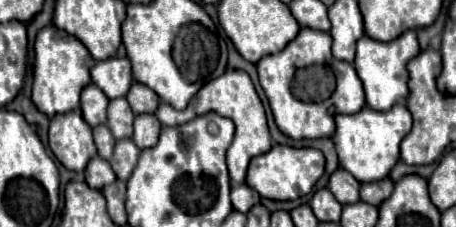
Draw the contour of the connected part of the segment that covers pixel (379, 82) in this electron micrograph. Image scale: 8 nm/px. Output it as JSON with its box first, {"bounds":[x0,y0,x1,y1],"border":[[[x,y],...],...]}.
{"bounds":[354,29,420,111],"border":[[[412,29],[404,31],[400,37],[396,37],[392,41],[386,41],[386,43],[376,41],[368,35],[364,35],[358,41],[354,67],[358,71],[358,77],[360,77],[362,85],[364,85],[368,107],[380,107],[380,111],[384,111],[384,107],[392,107],[392,103],[398,103],[398,101],[406,99],[406,95],[408,95],[406,63],[408,63],[408,59],[416,57],[418,53],[420,53],[420,47],[418,47],[416,33]]]}

